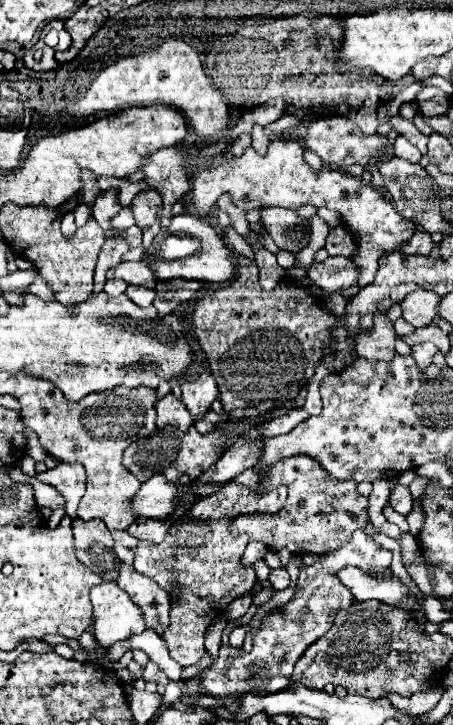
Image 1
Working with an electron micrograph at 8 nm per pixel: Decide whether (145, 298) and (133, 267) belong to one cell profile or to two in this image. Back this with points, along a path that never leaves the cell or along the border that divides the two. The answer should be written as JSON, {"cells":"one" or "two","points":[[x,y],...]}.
{"cells":"two","points":[[128,285],[150,287],[151,289],[155,290]]}

